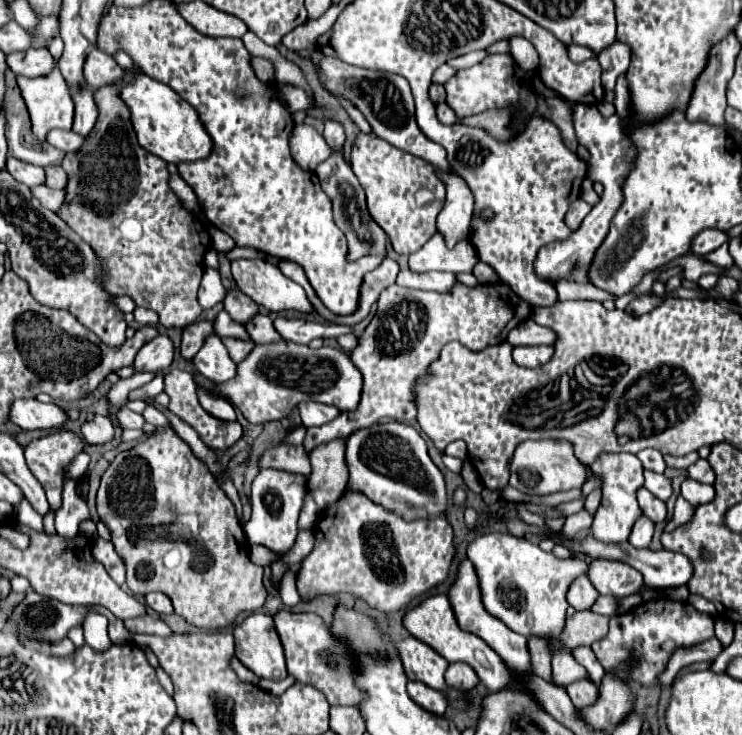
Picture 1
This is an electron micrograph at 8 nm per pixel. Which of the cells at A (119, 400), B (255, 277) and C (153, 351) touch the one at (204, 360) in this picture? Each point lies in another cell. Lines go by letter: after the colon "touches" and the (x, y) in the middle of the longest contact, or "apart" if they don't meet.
A: apart
B: apart
C: apart

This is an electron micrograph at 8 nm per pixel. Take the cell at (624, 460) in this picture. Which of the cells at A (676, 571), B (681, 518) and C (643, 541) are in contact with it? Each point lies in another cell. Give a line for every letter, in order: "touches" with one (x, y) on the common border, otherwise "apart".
A: touches (607, 543)
B: apart
C: touches (632, 527)

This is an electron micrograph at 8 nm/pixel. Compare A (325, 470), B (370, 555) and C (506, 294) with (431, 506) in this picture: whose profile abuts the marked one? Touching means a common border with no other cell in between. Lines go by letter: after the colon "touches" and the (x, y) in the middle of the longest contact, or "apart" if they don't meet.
A: touches (346, 464)
B: touches (392, 511)
C: touches (368, 427)

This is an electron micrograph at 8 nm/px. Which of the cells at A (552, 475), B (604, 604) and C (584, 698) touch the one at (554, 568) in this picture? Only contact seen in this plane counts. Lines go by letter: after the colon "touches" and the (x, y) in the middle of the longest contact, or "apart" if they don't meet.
A: apart
B: apart
C: touches (577, 680)

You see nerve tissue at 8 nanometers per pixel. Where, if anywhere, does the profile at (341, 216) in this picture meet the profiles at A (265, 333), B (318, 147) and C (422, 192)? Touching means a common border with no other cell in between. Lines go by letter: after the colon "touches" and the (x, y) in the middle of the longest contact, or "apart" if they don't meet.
A: apart
B: touches (325, 160)
C: touches (366, 203)

